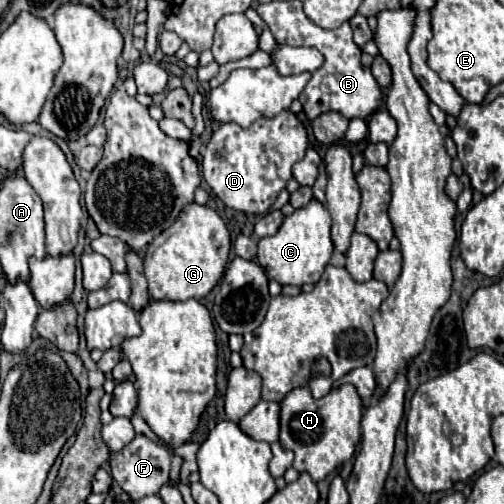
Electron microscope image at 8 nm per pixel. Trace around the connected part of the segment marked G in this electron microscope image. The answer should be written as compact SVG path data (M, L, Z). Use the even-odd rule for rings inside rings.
M199 203L183 205L175 223L159 233L145 251L145 277L153 299L187 301L203 299L221 279L231 251L231 235L225 221L211 209Z

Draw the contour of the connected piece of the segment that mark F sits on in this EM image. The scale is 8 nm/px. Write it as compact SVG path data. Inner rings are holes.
M135 435L135 439L125 445L119 453L111 457L111 475L121 485L121 489L131 497L133 503L147 495L155 495L163 485L169 483L169 469L171 469L171 455L159 443L147 439L145 435Z

